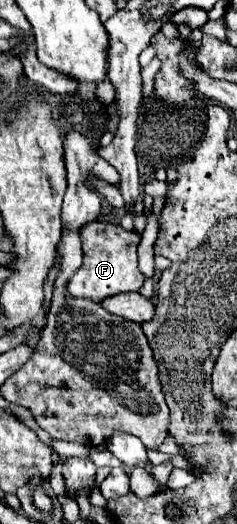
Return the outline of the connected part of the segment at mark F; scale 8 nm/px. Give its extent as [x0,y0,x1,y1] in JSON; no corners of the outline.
[67,222,143,302]

